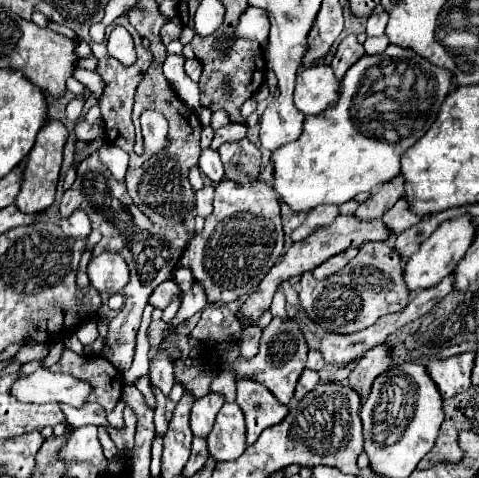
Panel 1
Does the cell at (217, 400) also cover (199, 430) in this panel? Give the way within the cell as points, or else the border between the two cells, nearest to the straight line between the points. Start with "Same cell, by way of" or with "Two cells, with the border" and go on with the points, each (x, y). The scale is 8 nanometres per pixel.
Same cell, by way of (209, 411)

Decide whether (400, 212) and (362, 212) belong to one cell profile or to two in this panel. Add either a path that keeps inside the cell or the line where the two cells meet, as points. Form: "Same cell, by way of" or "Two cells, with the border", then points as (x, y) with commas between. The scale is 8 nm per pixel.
Two cells, with the border (382, 219), (382, 216), (388, 210), (390, 210), (390, 208), (392, 208), (392, 206), (394, 206), (394, 204), (400, 198), (405, 197)

